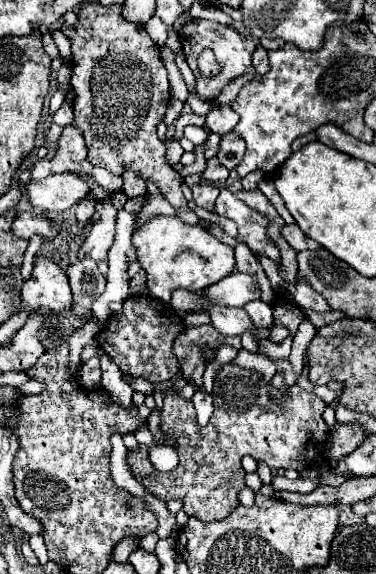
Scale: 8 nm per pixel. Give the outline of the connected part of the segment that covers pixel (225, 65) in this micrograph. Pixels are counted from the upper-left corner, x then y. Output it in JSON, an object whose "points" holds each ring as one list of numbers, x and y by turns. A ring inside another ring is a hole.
{"points":[[192,20,188,22,184,28,180,28,180,40,182,40,182,52,188,60,188,66,192,68,194,76,196,76,196,94,204,100,214,100,220,90,230,82,234,80,236,76,242,76,242,74,254,74,254,66,252,66,252,52,256,50,256,40,252,38,246,38,242,36,240,32,236,32,234,28,230,26,222,26,218,22,212,22,212,20],[204,48,212,48,214,54,216,54,216,60,218,64,222,66,222,72,216,76,216,78,204,78,200,76,198,72,198,66,196,66,196,58,198,54,204,50]]}

